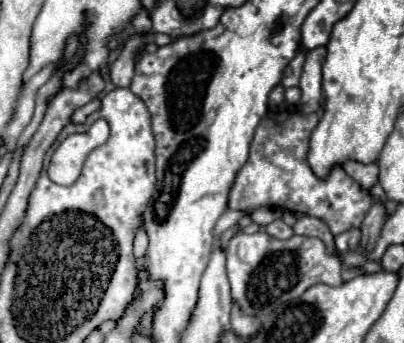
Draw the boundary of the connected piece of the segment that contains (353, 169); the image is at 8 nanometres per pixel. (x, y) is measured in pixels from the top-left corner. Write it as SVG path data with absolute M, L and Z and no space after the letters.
M346 160L342 164L342 168L364 188L364 190L370 190L376 182L378 182L378 164L372 162L372 164L362 164L362 162L356 162L356 160Z

